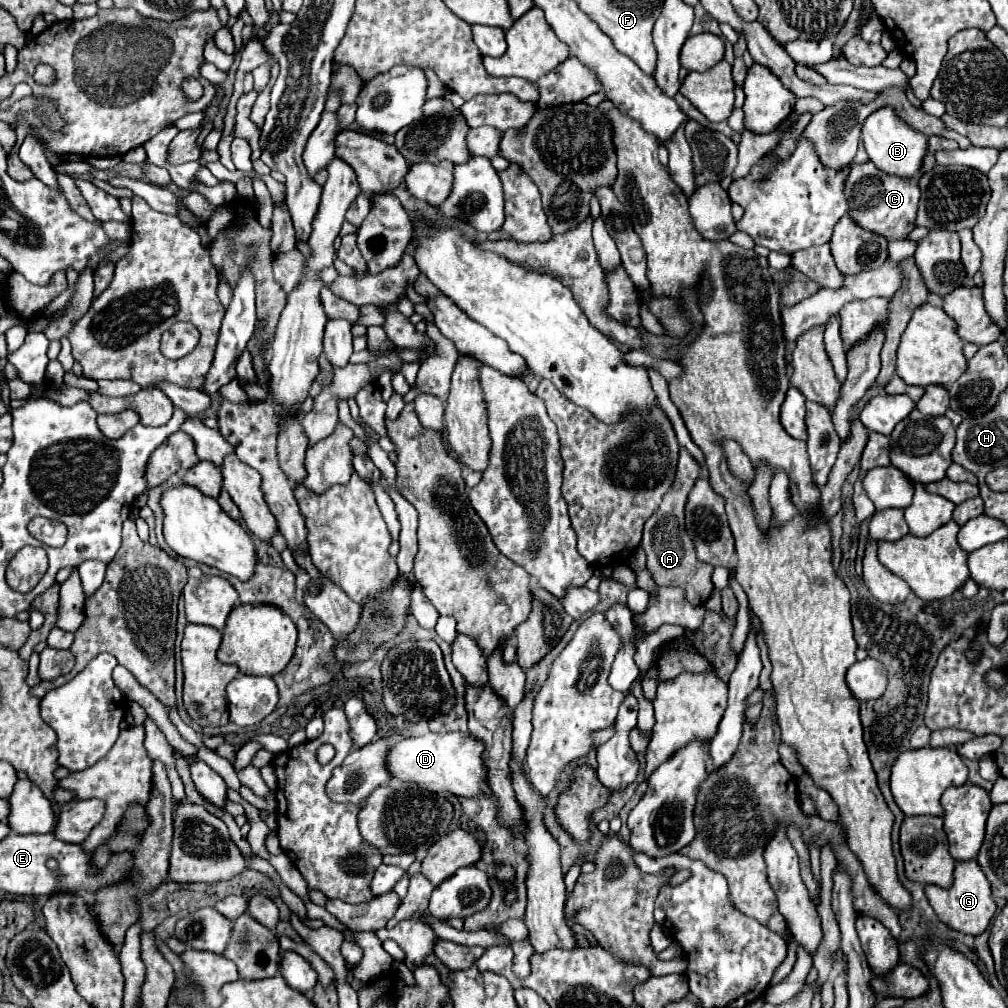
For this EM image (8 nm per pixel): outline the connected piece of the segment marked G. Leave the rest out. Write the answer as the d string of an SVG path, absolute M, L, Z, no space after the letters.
M977 860L959 862L955 866L955 882L949 890L931 884L931 886L925 886L925 894L927 894L929 904L933 906L933 910L941 922L951 926L953 930L959 930L959 932L971 934L971 936L985 932L985 928L989 926L989 922L997 910L997 904L991 898L991 884L987 882Z

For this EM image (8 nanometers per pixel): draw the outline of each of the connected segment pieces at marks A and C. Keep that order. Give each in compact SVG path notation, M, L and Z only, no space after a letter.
M681 448L675 482L673 482L671 490L663 496L663 502L657 508L657 512L645 522L643 542L641 542L641 546L647 552L647 568L655 580L655 584L659 584L659 586L683 586L687 600L691 604L703 604L713 592L713 582L711 582L713 566L697 560L695 544L685 532L683 510L685 510L687 496L689 496L695 480L699 478L699 474L701 474L701 464L685 448Z
M873 162L851 164L849 180L845 182L845 194L849 196L849 214L861 228L869 232L881 232L887 240L903 240L915 228L915 214L919 202L919 184L911 178L889 176L881 172Z

